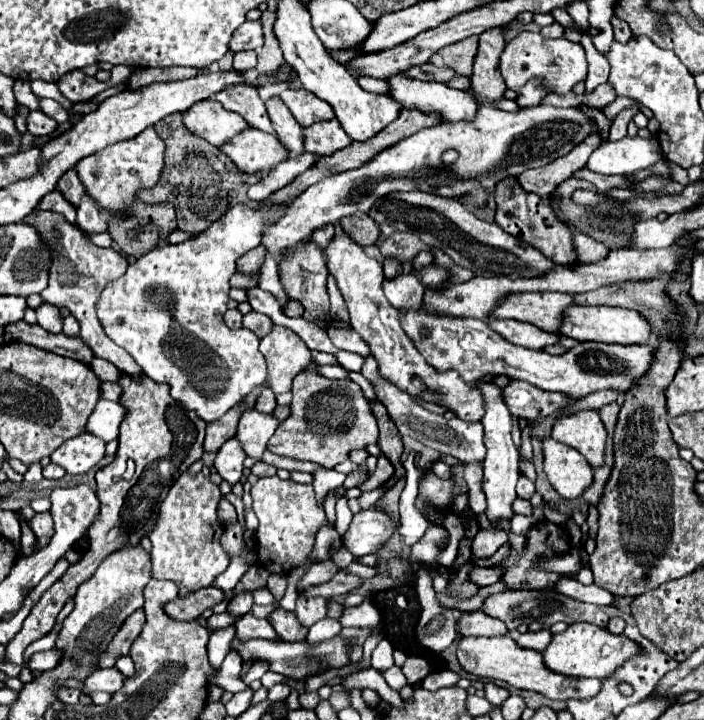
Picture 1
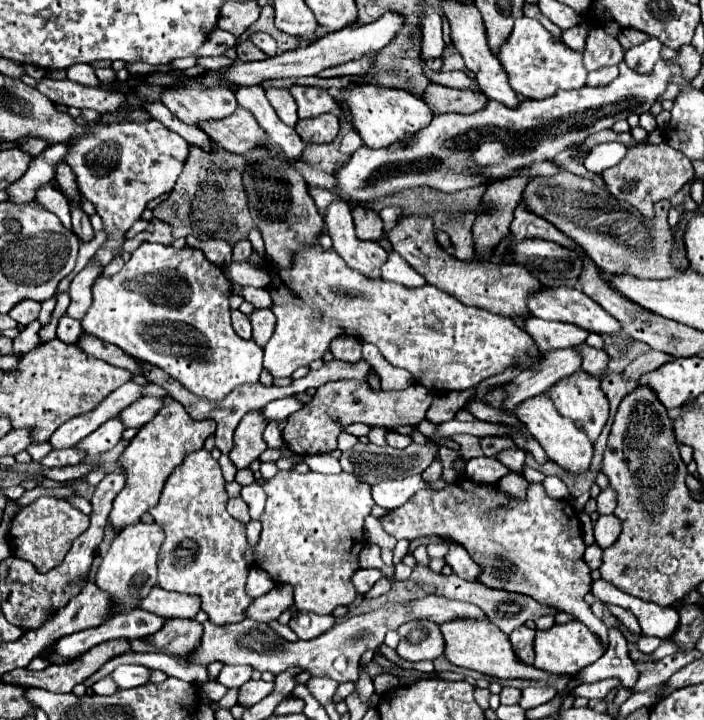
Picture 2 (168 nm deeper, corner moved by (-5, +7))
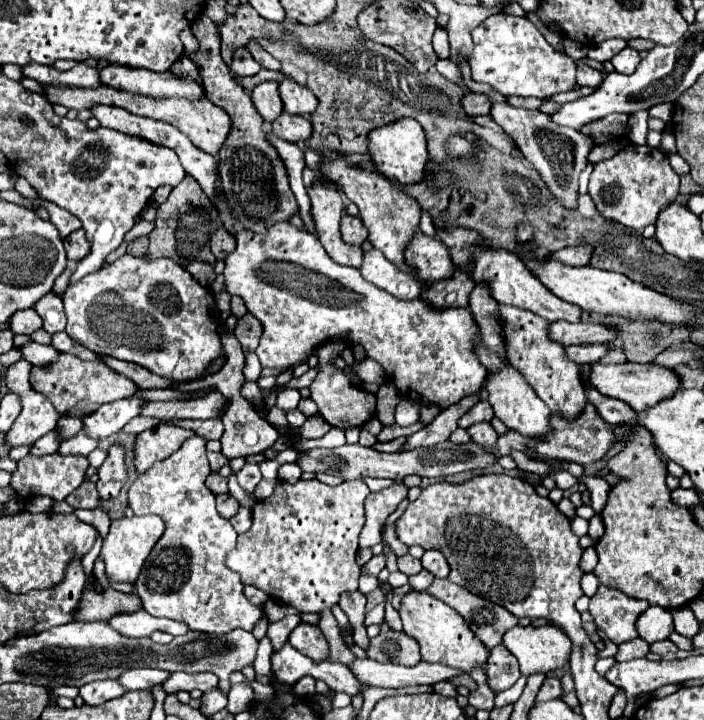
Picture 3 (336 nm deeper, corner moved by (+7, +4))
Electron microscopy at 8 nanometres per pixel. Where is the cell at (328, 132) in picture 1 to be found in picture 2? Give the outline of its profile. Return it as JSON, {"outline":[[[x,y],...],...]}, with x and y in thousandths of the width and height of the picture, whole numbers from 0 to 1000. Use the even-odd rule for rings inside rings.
{"outline":[[[455,158],[446,164],[423,167],[418,181],[435,200],[466,200],[480,189],[483,167],[474,158]]]}

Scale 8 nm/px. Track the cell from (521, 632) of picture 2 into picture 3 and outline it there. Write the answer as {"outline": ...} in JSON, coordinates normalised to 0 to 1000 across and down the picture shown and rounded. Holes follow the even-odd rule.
{"outline":[[[716,893],[705,896],[696,904],[696,915],[693,915],[693,926],[690,926],[690,938],[693,938],[693,951],[702,963],[710,963],[722,954],[727,954],[736,940],[739,940],[739,929],[733,921],[733,913],[719,904]]]}

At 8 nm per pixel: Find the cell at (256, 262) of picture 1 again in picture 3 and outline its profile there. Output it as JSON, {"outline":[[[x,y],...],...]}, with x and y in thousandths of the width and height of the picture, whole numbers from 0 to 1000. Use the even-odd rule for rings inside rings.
{"outline":[[[310,318],[310,321],[304,324],[298,340],[301,340],[301,351],[304,351],[304,357],[313,360],[313,363],[318,363],[318,360],[332,349],[332,343],[335,343],[335,332],[332,332],[321,318]]]}

